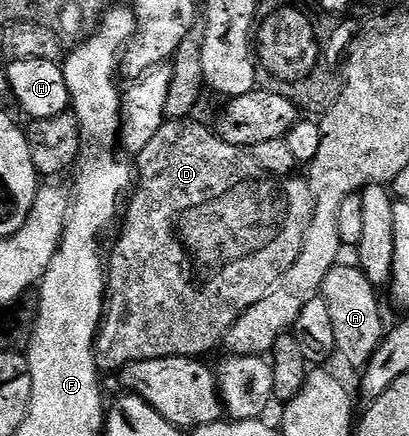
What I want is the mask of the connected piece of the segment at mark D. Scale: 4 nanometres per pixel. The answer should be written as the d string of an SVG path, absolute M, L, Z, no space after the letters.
M193 118L188 119L171 119L162 128L160 133L156 133L156 137L152 137L152 141L148 141L148 145L144 148L141 155L136 159L136 186L133 188L132 194L129 196L128 202L124 207L124 215L126 211L126 220L122 223L122 232L118 235L118 240L114 243L114 248L108 251L108 270L106 273L106 294L108 298L104 303L104 318L100 324L100 330L96 338L96 358L98 360L99 372L114 371L121 372L123 367L136 361L148 361L149 359L163 359L164 357L176 357L184 355L187 357L206 357L206 354L213 349L214 346L221 344L225 340L228 329L232 329L232 325L245 311L252 309L252 305L256 305L256 301L260 301L270 292L276 285L276 281L280 281L280 277L284 277L284 273L288 273L288 269L292 269L292 265L300 257L300 249L304 245L304 237L308 233L308 229L312 225L312 217L314 216L314 194L310 188L309 182L305 178L299 177L275 177L268 174L264 169L260 169L260 165L256 165L253 154L249 150L233 147L228 145L222 139L218 138L213 130L210 131L202 123L194 123Z

